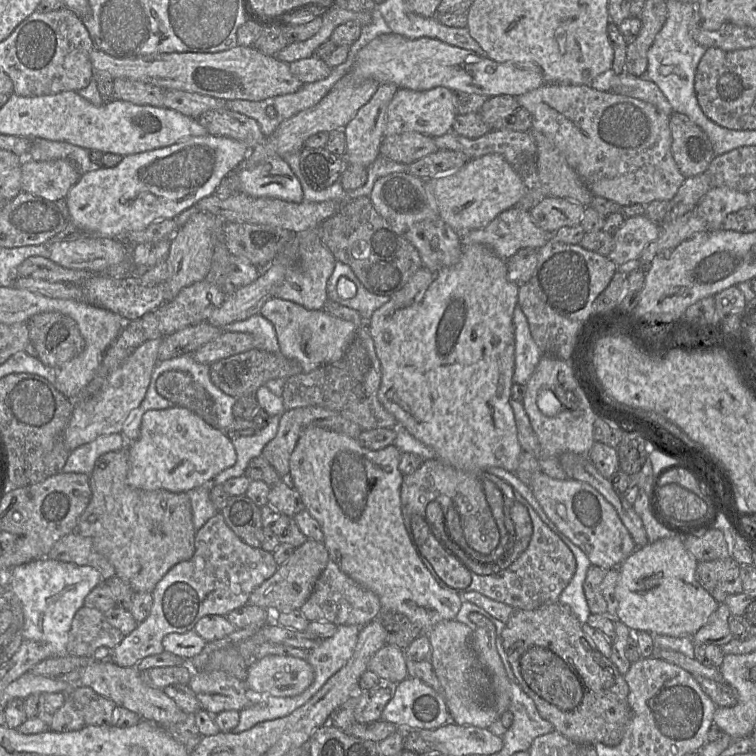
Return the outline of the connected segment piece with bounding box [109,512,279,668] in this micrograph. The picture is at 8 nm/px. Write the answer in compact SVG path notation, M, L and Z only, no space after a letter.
M219 512L195 533L195 553L188 561L172 567L152 591L150 615L122 642L110 649L110 659L117 666L133 668L144 658L164 652L163 638L194 629L204 616L226 616L248 603L254 589L273 576L278 569L271 552L245 544L226 524Z

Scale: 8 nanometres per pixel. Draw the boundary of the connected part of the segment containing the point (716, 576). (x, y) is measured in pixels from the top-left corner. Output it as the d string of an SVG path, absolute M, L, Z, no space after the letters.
M731 557L698 561L696 579L718 603L723 603L731 594L744 592L740 565Z

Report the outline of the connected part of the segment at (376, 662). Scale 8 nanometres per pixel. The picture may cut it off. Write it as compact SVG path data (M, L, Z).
M390 644L376 651L367 668L376 673L384 684L397 684L408 677L404 651Z

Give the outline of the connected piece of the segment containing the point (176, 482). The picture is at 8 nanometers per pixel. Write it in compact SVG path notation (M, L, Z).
M179 406L146 411L139 438L128 443L128 483L147 491L189 494L195 488L212 484L215 476L237 460L235 447L224 430L212 427L191 410Z

